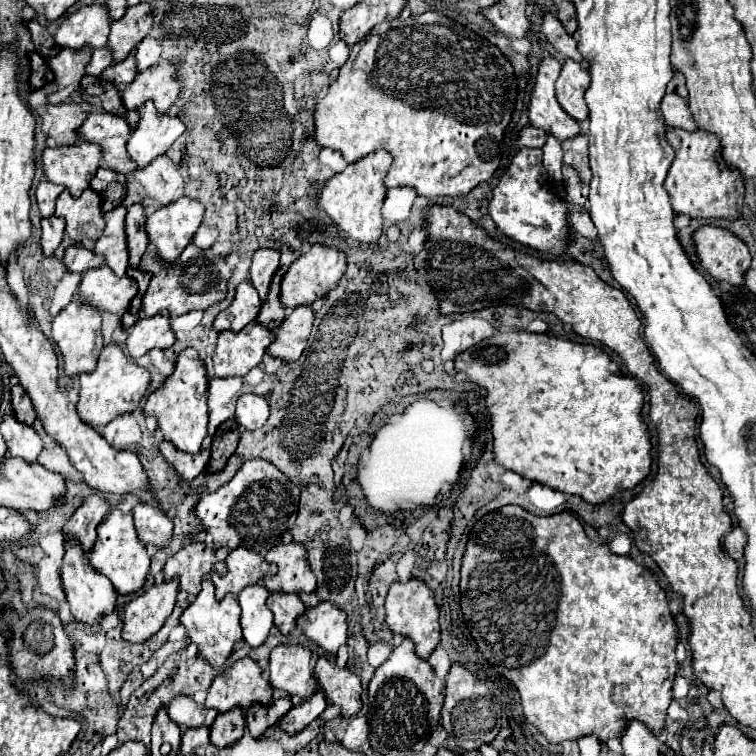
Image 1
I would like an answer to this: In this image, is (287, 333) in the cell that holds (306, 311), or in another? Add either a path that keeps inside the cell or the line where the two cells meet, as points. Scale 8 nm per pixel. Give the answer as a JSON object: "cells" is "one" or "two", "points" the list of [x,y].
{"cells":"one","points":[[303,329]]}

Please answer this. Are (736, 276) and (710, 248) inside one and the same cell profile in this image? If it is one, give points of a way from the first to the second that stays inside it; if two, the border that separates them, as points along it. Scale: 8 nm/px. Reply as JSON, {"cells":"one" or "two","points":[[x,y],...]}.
{"cells":"one","points":[[729,265],[715,253]]}

